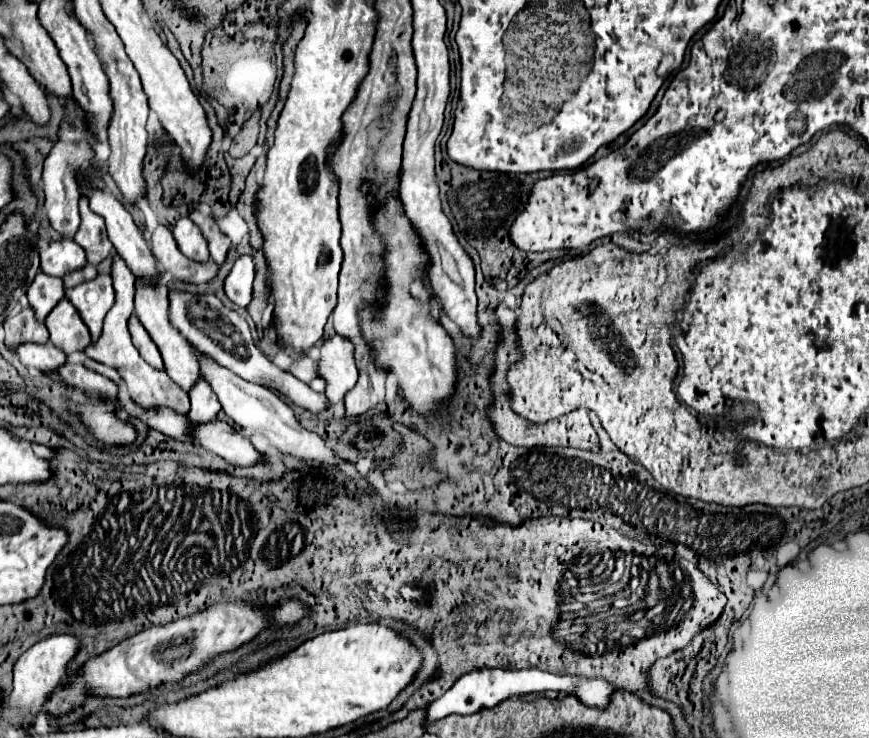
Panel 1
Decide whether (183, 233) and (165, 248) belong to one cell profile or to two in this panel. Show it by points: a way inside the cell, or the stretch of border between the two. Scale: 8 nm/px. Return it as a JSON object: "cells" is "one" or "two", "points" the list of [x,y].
{"cells":"two","points":[[172,229],[173,238],[179,250],[189,260],[204,265],[210,264],[211,261]]}

